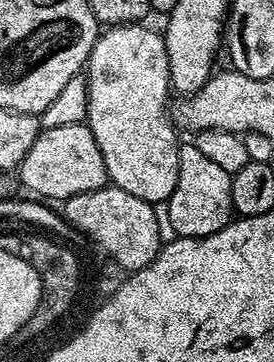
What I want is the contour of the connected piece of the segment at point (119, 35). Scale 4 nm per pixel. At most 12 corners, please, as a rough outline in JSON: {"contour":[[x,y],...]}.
{"contour":[[104,28],[85,124],[110,184],[166,201],[181,141],[167,42]]}

